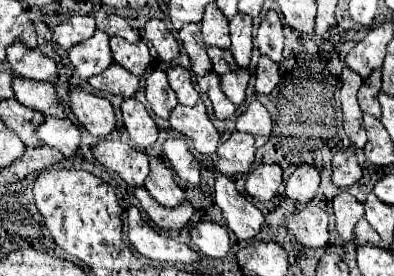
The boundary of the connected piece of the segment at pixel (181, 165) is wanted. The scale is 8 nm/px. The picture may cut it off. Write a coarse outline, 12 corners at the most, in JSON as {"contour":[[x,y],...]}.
{"contour":[[183,139],[163,145],[173,171],[187,183],[199,185],[199,161]]}

